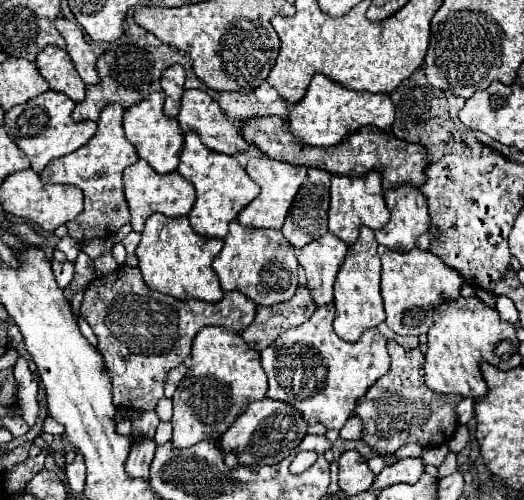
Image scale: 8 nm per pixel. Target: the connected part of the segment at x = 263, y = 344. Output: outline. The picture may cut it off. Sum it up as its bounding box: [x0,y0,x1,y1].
[242,286,316,352]

